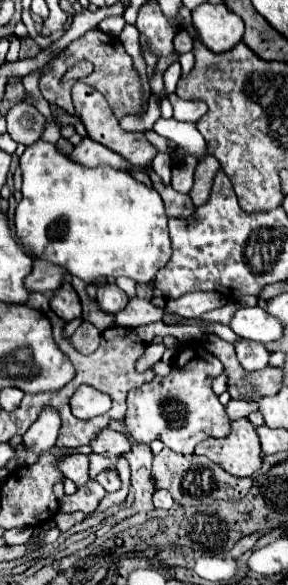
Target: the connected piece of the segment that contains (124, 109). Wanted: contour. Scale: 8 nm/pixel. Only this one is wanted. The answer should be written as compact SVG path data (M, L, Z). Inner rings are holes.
M89 31L85 33L83 37L79 37L77 41L73 41L67 49L63 49L57 59L53 61L51 65L51 71L45 71L39 79L39 91L41 95L49 101L49 103L55 103L59 105L61 109L65 109L69 115L75 115L73 111L73 103L69 103L69 87L63 87L61 85L61 77L65 75L67 67L75 65L77 61L81 59L87 59L93 63L93 73L89 77L83 79L83 83L95 87L109 103L109 107L113 109L113 113L121 119L123 115L139 115L143 111L143 107L147 105L147 99L145 99L145 93L143 93L143 85L141 85L141 77L139 73L135 71L135 65L133 65L133 59L127 55L127 51L123 49L121 41L113 35L107 35L107 33L101 33L101 31Z

